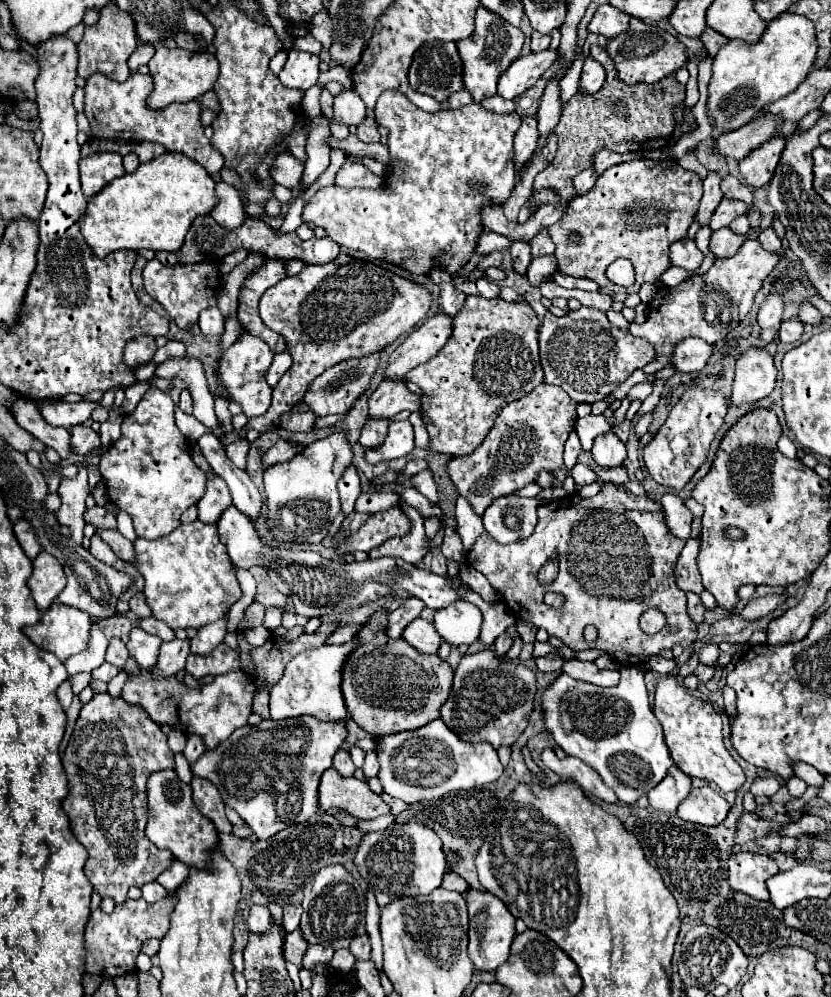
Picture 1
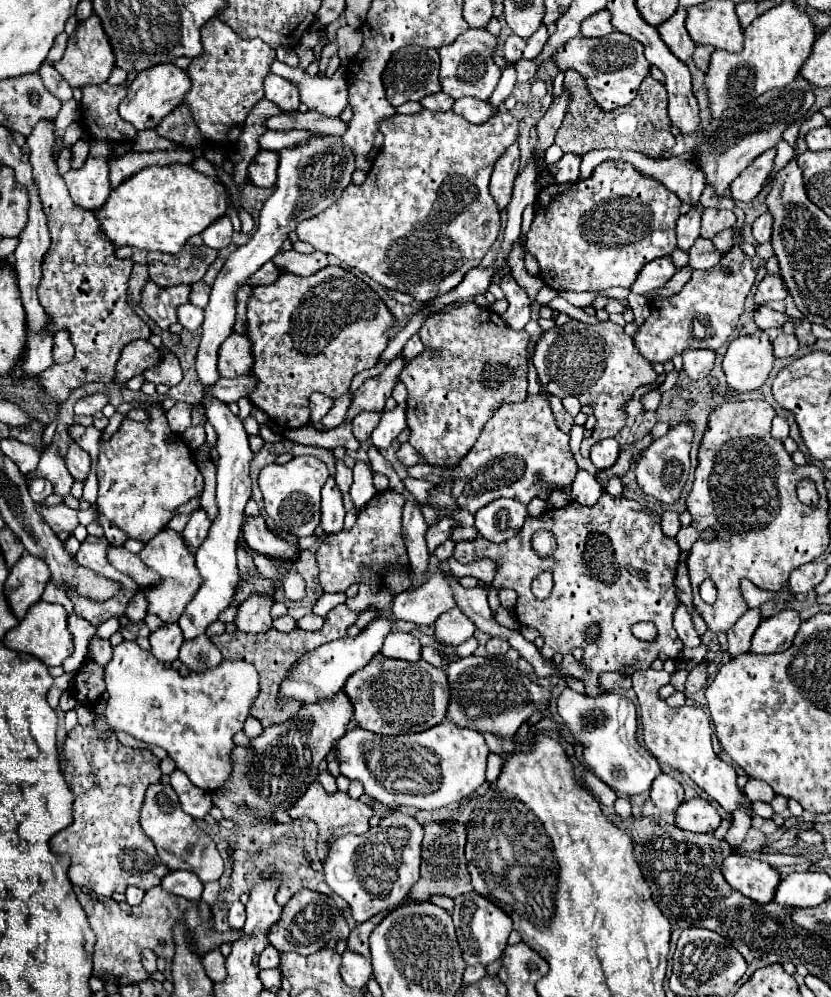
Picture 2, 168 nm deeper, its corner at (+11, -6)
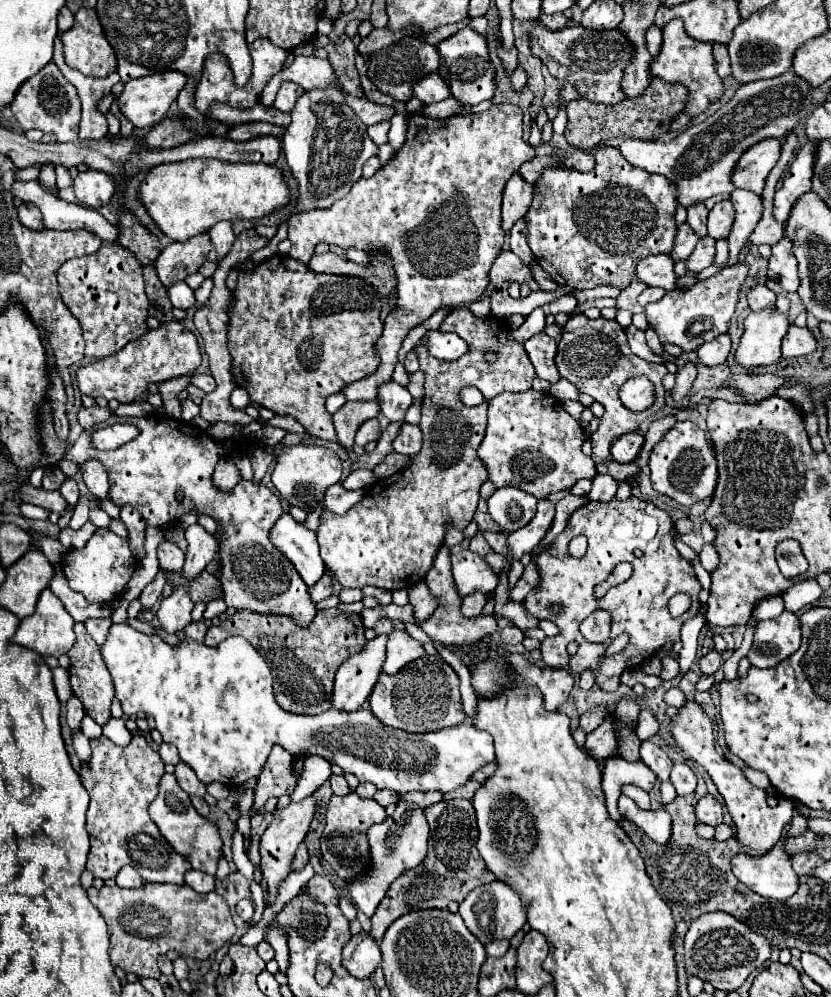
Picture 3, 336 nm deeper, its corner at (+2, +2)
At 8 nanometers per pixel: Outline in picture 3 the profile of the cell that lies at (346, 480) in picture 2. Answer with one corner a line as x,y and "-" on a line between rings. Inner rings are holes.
277,253
263,261
255,273
239,275
233,297
235,301
229,313
229,351
233,357
231,373
235,383
245,387
251,401
261,407
277,415
295,417
311,437
339,443
331,415
323,405
331,393
341,391
345,385
377,369
379,357
375,343
383,333
379,293
361,277
315,273
305,263

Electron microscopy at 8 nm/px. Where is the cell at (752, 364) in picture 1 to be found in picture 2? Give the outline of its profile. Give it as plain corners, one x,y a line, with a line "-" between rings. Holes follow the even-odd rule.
756,331
734,339
722,361
728,385
738,391
758,389
772,371
774,353
766,331

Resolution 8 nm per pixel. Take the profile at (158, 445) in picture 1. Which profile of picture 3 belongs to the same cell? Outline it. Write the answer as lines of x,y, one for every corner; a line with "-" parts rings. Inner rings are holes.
111,415
99,427
107,427
119,421
135,425
139,435
115,451
99,451
91,443
91,431
83,431
65,457
75,463
83,463
91,457
99,459
109,475
109,499
117,507
135,507
149,527
175,523
189,509
197,509
199,513
217,519
219,529
223,531
223,541
219,547
219,579
227,607
251,609
271,615
289,615
299,625
309,625
317,611
309,601
307,585
301,581
295,567
289,565
289,561
277,553
273,545
269,545
269,529
283,513
279,497
262,484
255,485
246,480
241,480
229,493
219,493
213,487
213,467
225,453
231,453
233,443
215,443
205,431
201,431
201,435
187,435
191,431
187,423
173,423
159,415
121,419
-
177,493
185,495
183,503
175,499

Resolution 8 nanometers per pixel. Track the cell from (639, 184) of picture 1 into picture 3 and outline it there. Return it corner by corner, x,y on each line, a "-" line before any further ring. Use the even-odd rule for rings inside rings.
599,147
595,151
595,169
593,171
587,171
587,173
581,173
581,171
575,171
575,169
545,169
543,175
539,177
539,181
535,183
535,197
533,197
533,203
531,203
531,209
529,213
525,215
527,223
529,223
529,235
527,235
527,241
529,241
529,247
537,259
537,263
541,265
543,271
549,273
549,277
553,277
553,281
557,285
563,285
565,281
571,281
571,285
563,285
563,287
573,287
573,289
591,289
591,287
597,287
601,283
609,283
609,285
615,285
615,287
627,287
629,281
635,277
635,267
637,267
637,259
643,259
643,257
649,257
657,251
663,251
663,253
669,253
669,249
673,249
673,237
677,235
677,225
675,225
675,211
677,211
677,189
673,189
673,185
669,185
669,179
667,177
661,177
657,173
647,173
643,169
637,169
633,167
623,155
619,149
615,147

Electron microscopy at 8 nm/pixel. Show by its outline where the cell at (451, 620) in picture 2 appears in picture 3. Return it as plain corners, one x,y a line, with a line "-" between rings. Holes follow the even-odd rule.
473,593
469,597
463,599
463,605
461,605
461,615
463,617
477,617
481,613
485,605
485,595
483,593

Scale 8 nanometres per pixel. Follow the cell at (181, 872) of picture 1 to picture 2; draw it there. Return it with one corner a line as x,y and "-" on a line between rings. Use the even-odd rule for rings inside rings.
170,871
168,877
164,877
162,887
190,901
200,901
202,895
202,883
192,871

